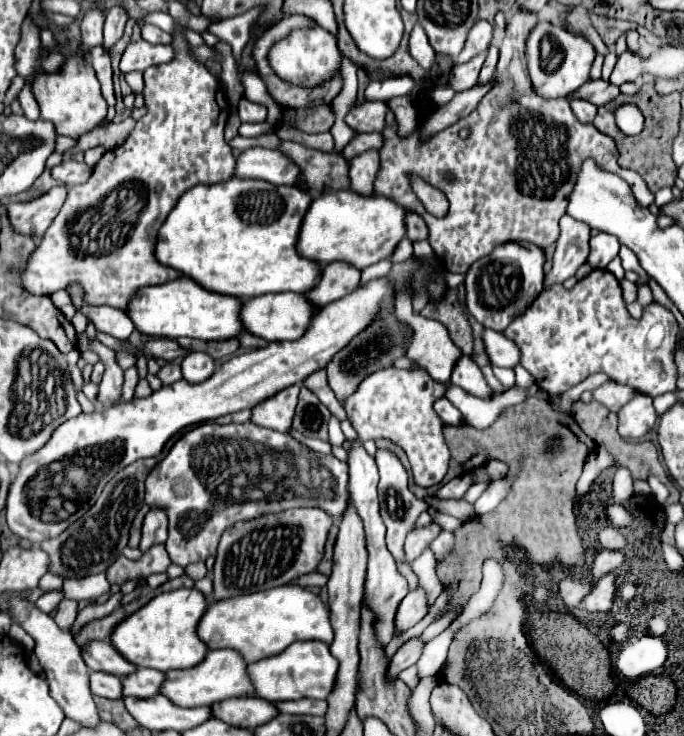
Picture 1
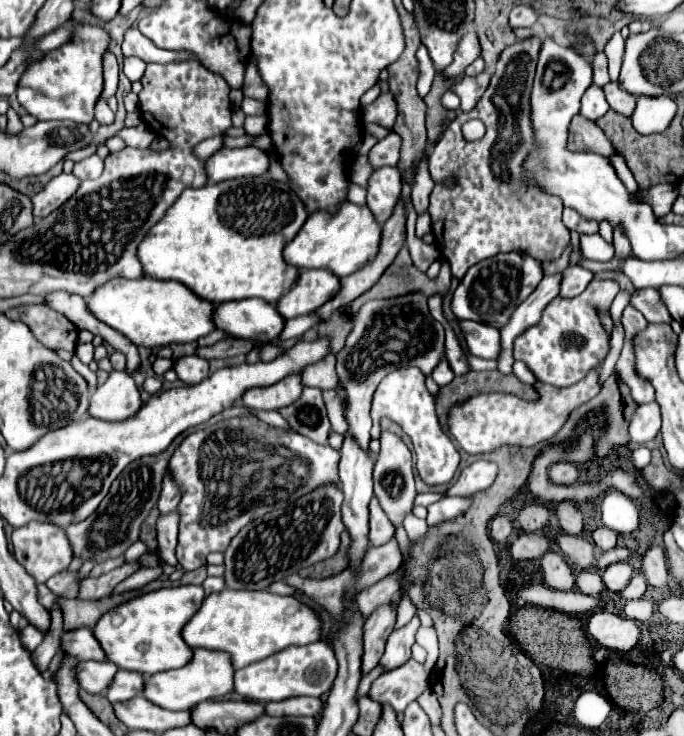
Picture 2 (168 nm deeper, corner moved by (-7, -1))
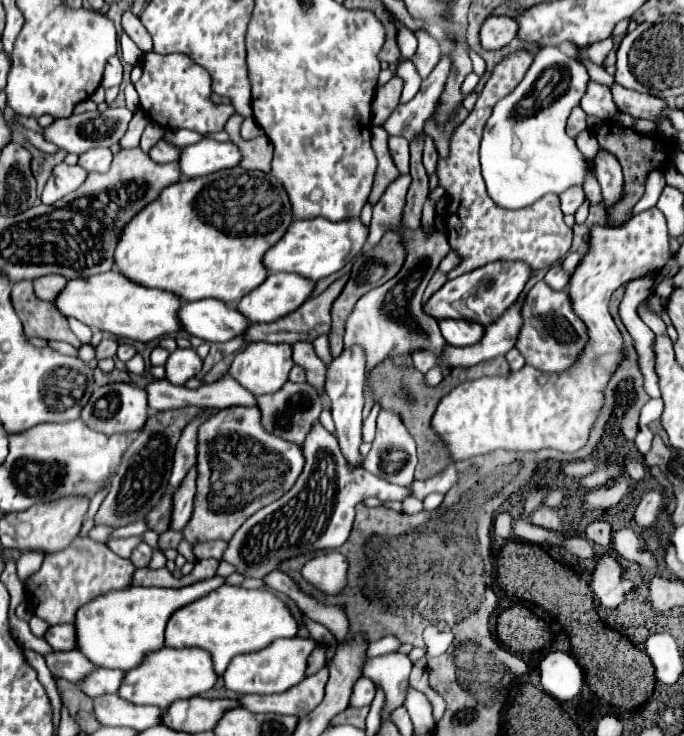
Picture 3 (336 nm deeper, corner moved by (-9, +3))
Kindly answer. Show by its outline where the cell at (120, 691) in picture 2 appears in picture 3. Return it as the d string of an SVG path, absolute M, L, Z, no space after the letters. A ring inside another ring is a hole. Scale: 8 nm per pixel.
M93 670L89 676L85 676L83 680L77 682L77 686L81 688L83 694L95 698L101 694L111 694L115 690L119 690L119 682L123 680L123 672L119 670Z

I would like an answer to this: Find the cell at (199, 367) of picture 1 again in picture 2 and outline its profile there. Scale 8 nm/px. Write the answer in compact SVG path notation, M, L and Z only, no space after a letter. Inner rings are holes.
M183 356L173 368L183 384L199 384L209 376L209 362L199 356Z

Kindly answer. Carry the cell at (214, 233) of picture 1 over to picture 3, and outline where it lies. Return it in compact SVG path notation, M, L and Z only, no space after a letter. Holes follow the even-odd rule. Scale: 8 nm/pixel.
M235 166L209 176L179 180L165 186L157 200L149 202L125 224L115 248L115 268L125 278L135 280L135 284L173 292L183 302L215 298L233 306L239 296L245 296L267 278L263 252L281 240L291 220L287 192L283 192L283 186L271 174Z

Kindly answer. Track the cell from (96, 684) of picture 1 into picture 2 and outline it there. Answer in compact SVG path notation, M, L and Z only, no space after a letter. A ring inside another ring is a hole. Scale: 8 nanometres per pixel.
M81 662L77 666L79 684L91 694L105 694L117 670L119 668L111 662Z

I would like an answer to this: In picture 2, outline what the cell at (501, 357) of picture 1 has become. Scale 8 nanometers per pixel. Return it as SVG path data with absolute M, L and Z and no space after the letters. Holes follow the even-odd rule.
M463 320L461 322L463 334L465 334L465 342L469 352L473 352L473 356L479 358L487 358L487 360L497 360L501 354L501 334L497 328L489 326L489 324L477 324L471 320Z

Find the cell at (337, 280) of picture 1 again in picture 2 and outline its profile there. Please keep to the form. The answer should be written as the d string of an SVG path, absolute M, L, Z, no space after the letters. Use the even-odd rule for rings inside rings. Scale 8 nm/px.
M319 268L317 272L305 270L299 274L295 288L291 288L275 306L281 316L295 318L303 314L311 314L329 302L341 290L341 278L333 276L333 272Z

